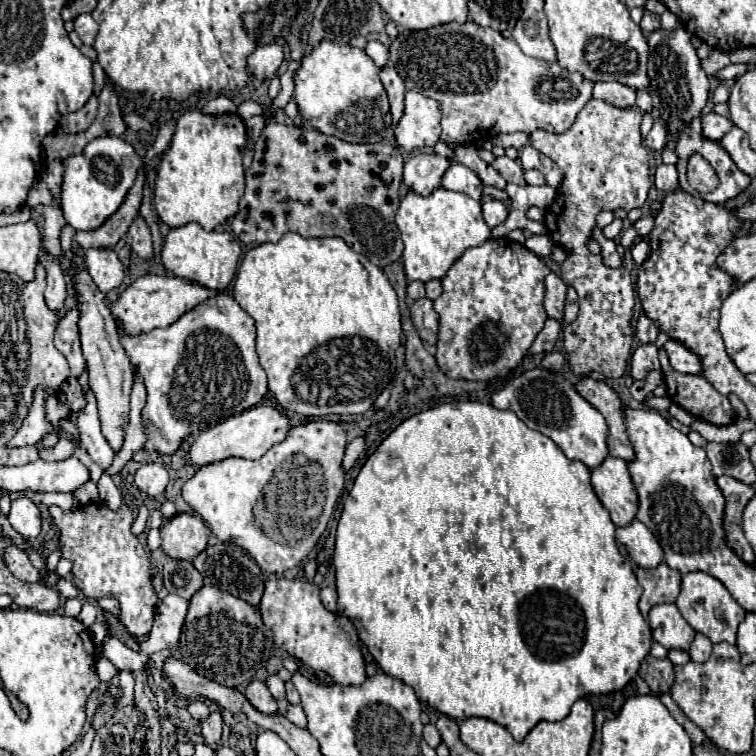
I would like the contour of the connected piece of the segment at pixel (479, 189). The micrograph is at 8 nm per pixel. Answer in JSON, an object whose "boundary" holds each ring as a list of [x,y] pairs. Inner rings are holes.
{"boundary":[[[455,160],[451,162],[451,168],[445,172],[441,186],[447,190],[469,194],[475,200],[481,200],[481,196],[483,196],[483,182],[479,180],[479,176],[473,170],[469,170],[467,166],[457,164]]]}

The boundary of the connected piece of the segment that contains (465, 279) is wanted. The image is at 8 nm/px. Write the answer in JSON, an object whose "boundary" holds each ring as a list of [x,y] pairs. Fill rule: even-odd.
{"boundary":[[[489,238],[483,246],[467,248],[463,256],[449,268],[443,284],[443,294],[433,302],[439,312],[439,340],[437,340],[437,364],[449,378],[477,380],[485,382],[495,376],[509,374],[515,366],[521,364],[523,356],[529,352],[535,336],[541,332],[547,314],[543,308],[543,280],[547,276],[549,266],[527,250],[523,244],[517,244],[509,238]]]}

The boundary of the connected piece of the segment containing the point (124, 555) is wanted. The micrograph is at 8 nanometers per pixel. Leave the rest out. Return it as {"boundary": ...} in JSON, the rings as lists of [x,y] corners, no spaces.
{"boundary":[[[101,502],[79,506],[69,512],[61,510],[59,506],[49,506],[49,514],[59,530],[61,554],[73,562],[73,584],[83,592],[85,598],[113,596],[121,608],[121,624],[131,636],[143,638],[151,630],[159,598],[151,584],[153,566],[149,554],[131,532],[135,518],[127,502],[123,502],[119,510],[111,510]]]}

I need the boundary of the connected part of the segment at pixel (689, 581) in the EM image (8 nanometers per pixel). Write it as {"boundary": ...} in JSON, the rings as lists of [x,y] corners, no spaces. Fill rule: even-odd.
{"boundary":[[[689,572],[683,576],[681,582],[681,594],[675,600],[679,612],[683,614],[683,618],[691,624],[691,628],[695,632],[703,632],[713,644],[717,642],[729,642],[735,644],[737,638],[737,626],[745,616],[745,610],[733,600],[733,596],[729,594],[729,590],[711,574],[707,572]]]}

